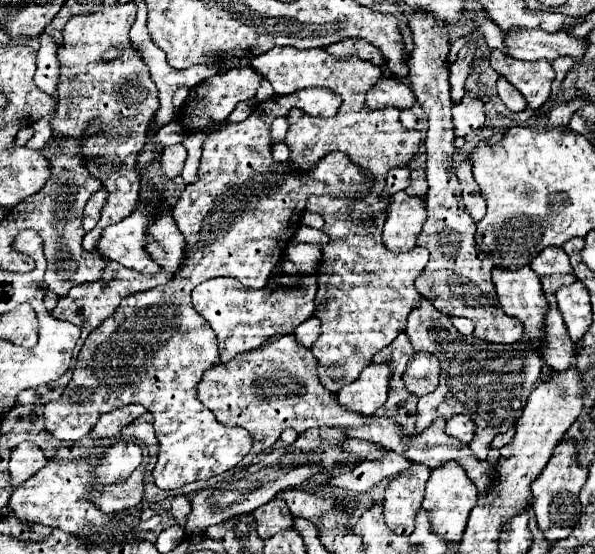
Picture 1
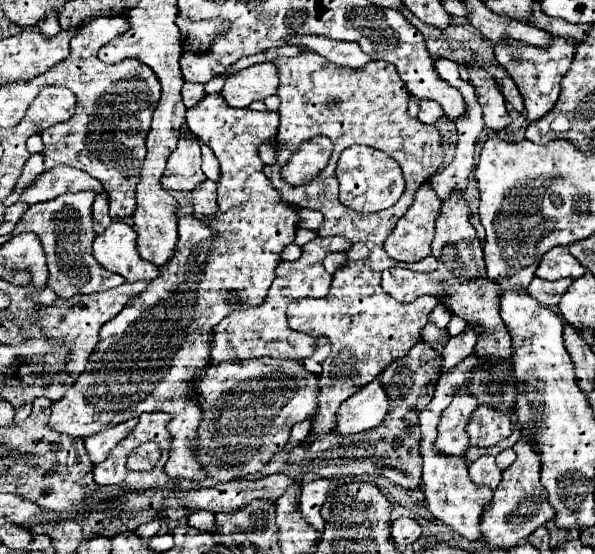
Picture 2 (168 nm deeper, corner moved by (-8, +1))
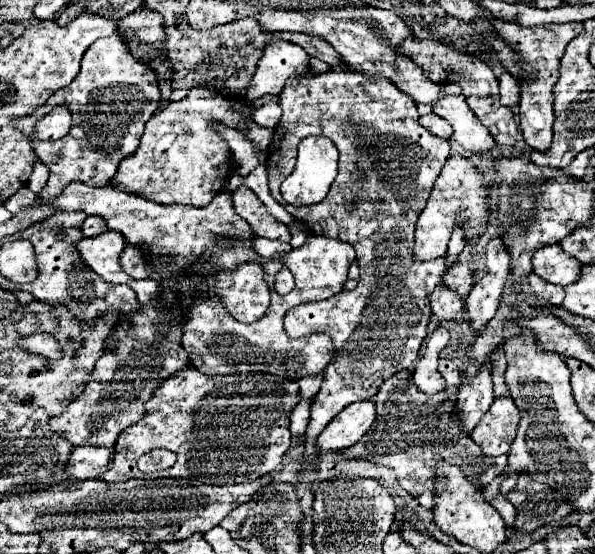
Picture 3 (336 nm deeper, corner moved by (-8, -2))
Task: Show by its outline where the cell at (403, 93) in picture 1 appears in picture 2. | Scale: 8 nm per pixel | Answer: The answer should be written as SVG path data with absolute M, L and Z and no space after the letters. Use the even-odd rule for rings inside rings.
M420 100L420 116L418 120L424 124L436 124L442 118L442 108L440 104L432 102L432 100Z

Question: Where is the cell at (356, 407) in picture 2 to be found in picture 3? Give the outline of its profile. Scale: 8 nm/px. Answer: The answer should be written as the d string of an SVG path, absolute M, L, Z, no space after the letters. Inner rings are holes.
M356 401L348 405L344 411L328 423L328 427L320 433L316 445L320 451L338 451L350 447L362 439L362 435L370 429L376 419L374 401Z

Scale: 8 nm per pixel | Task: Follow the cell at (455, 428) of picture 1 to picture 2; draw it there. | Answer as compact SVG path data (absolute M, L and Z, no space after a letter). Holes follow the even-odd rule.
M484 404L474 412L468 424L468 434L470 434L470 446L478 448L496 446L500 440L512 434L510 416L506 416L506 412L500 412Z

